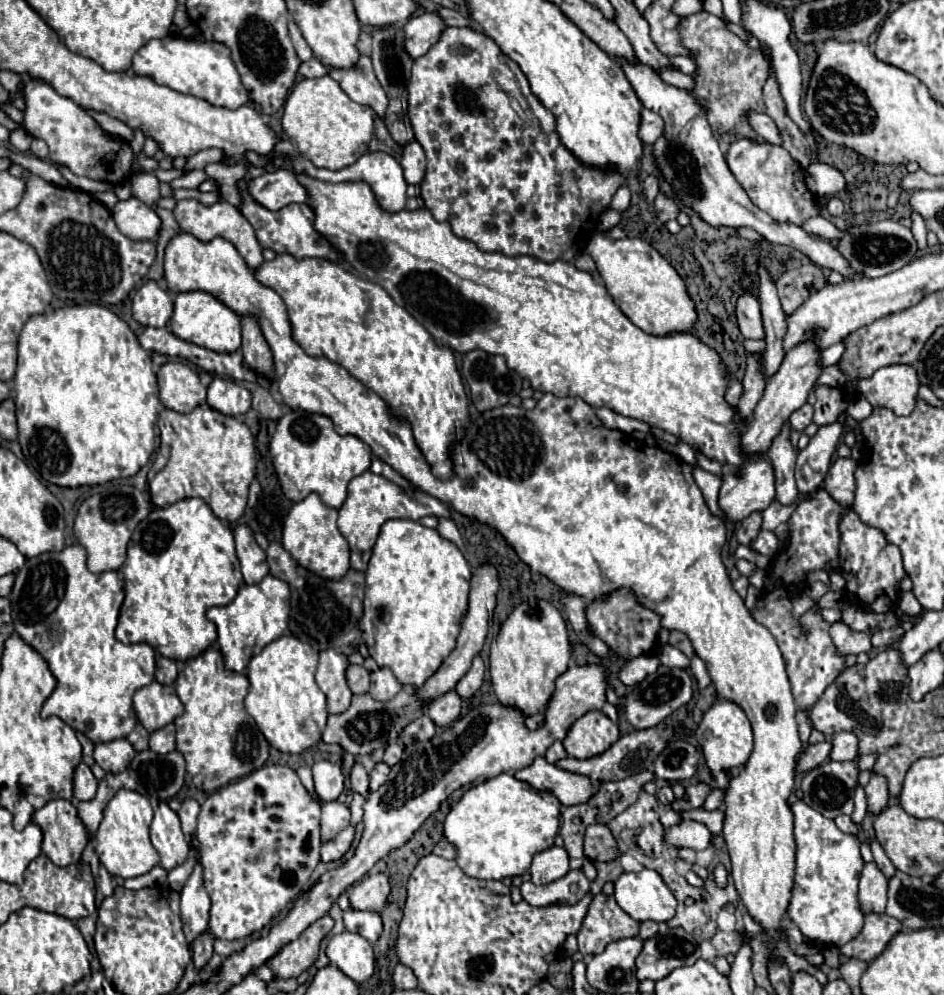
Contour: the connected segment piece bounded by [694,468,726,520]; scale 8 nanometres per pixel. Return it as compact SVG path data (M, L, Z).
M698 468L698 470L694 470L694 480L698 482L698 486L700 486L700 490L702 490L704 498L706 498L706 504L712 510L712 514L718 516L718 518L722 518L722 520L726 520L726 514L724 514L724 510L718 504L722 478L716 476L716 474L710 474L710 472L702 470L702 468Z

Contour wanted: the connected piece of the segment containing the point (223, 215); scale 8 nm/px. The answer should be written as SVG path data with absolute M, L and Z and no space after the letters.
M180 200L180 202L176 204L176 208L174 208L174 216L176 216L176 220L178 220L178 224L180 224L180 228L182 228L184 232L190 232L190 234L194 234L196 238L200 238L200 240L204 240L204 242L208 242L208 240L214 238L214 236L222 236L222 238L226 238L228 242L232 242L232 244L236 246L236 250L240 252L240 256L246 260L246 264L248 264L252 270L256 270L256 268L264 262L264 258L262 258L262 246L260 246L258 240L256 240L254 228L252 228L250 222L242 216L242 212L240 212L238 208L234 208L232 204L228 204L228 202L224 202L224 200L218 200L216 204L206 206L206 204L202 204L202 202L198 202L198 200Z

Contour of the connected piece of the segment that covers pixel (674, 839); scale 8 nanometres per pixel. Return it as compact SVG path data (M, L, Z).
M682 820L678 826L672 826L666 832L666 842L674 848L694 848L698 850L706 850L712 842L712 834L710 830L694 820Z

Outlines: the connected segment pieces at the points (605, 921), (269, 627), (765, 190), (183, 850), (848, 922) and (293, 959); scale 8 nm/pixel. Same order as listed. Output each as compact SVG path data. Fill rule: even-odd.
M596 894L584 918L584 926L576 934L578 950L582 954L600 954L610 942L632 938L636 934L638 934L638 922L634 922L614 902L614 896Z
M268 574L262 582L252 586L242 586L238 596L228 606L214 606L208 610L208 618L218 628L218 644L224 656L226 668L242 672L252 656L260 654L266 644L288 632L290 614L290 588L284 580Z
M738 138L730 144L726 152L726 162L736 180L750 196L750 200L760 210L768 212L776 222L800 226L804 220L818 216L818 202L804 184L802 166L782 146L770 146L766 142L750 142L746 138Z
M162 802L154 812L149 834L164 870L172 870L186 862L190 846L182 834L178 814L172 812L166 802Z
M802 800L792 804L796 838L796 874L786 916L798 930L820 946L844 946L852 942L864 926L858 902L858 882L864 868L858 838L838 830L834 820L812 810Z
M322 916L308 930L304 930L304 934L298 940L286 944L268 962L274 976L278 976L278 978L296 978L304 970L308 970L316 962L320 942L332 930L332 926L334 926L334 920L330 916Z

